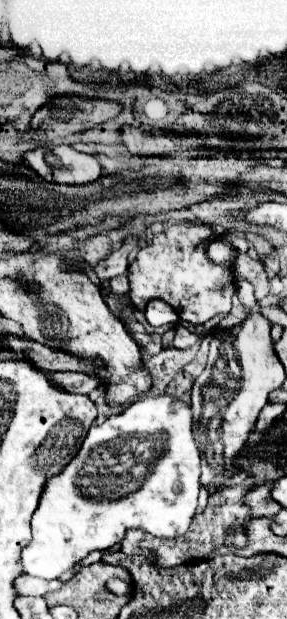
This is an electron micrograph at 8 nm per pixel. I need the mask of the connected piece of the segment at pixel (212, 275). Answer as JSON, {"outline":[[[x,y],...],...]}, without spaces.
{"outline":[[[178,224],[168,228],[162,234],[156,234],[152,244],[148,244],[146,248],[140,248],[136,260],[130,264],[132,302],[144,308],[148,300],[160,298],[170,306],[174,306],[182,320],[192,324],[204,324],[218,314],[228,314],[232,308],[234,280],[230,278],[226,266],[214,264],[206,258],[206,248],[216,238],[224,238],[234,248],[238,248],[238,252],[248,250],[248,242],[242,234],[226,232],[222,236],[214,236],[212,230],[208,230],[202,224],[196,224],[196,226]]]}

